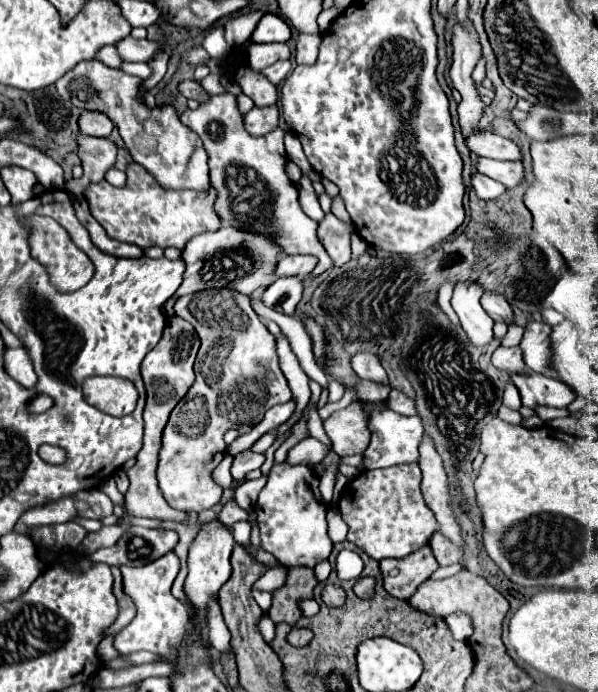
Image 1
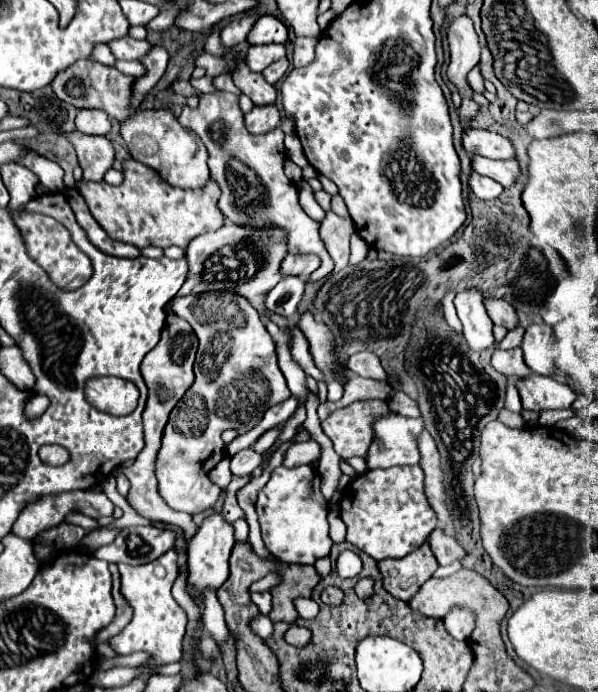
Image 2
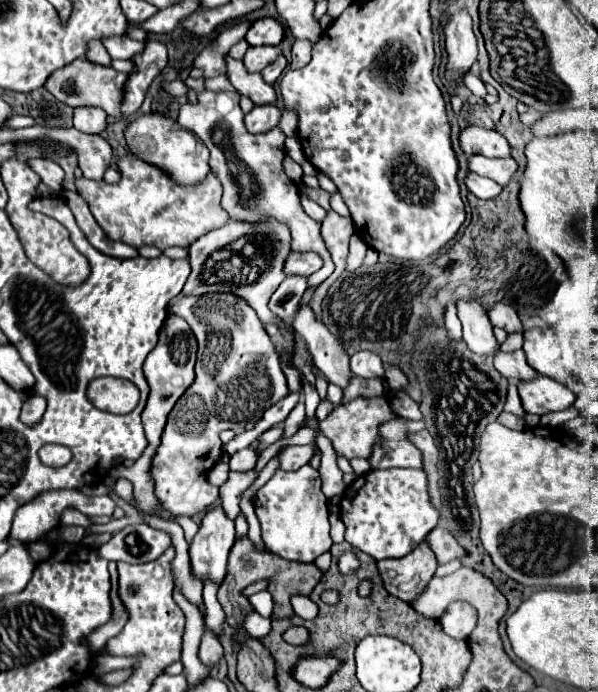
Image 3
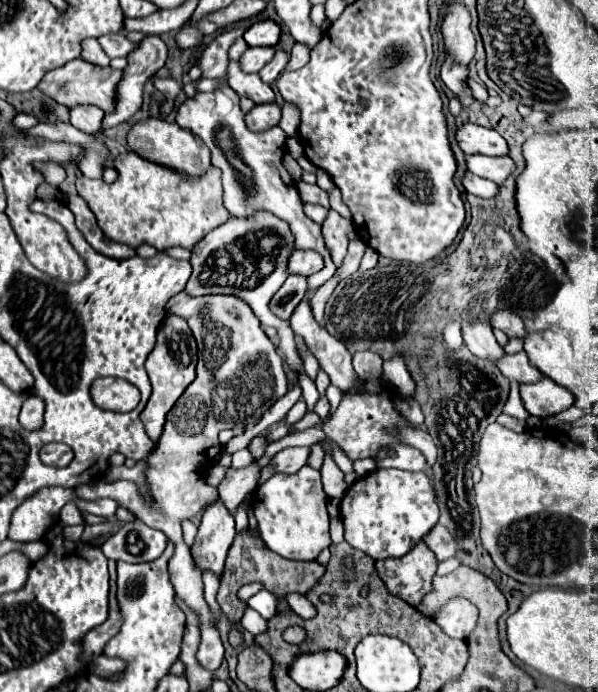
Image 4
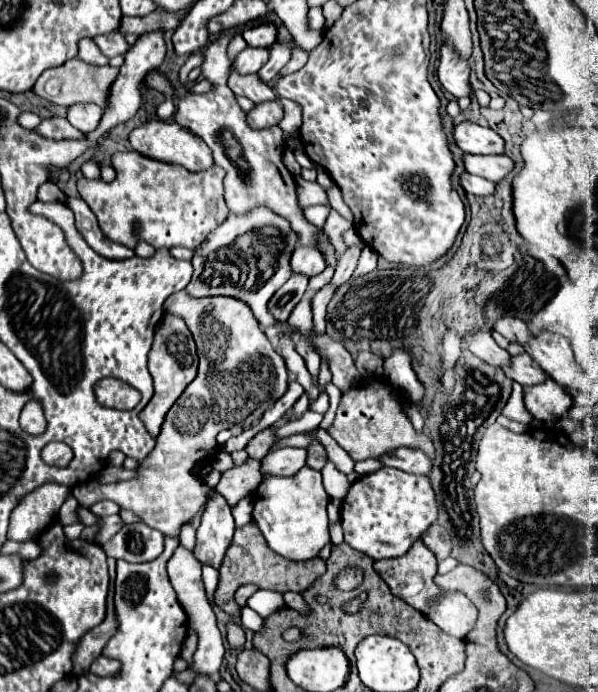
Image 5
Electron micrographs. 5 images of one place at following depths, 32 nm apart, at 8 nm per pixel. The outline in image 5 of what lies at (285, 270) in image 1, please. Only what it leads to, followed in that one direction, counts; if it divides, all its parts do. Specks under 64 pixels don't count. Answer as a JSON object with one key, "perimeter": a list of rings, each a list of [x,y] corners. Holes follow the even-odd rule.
{"perimeter":[[[296,248],[292,258],[290,258],[290,268],[296,274],[304,276],[314,276],[322,272],[322,254],[318,250],[310,248]]]}

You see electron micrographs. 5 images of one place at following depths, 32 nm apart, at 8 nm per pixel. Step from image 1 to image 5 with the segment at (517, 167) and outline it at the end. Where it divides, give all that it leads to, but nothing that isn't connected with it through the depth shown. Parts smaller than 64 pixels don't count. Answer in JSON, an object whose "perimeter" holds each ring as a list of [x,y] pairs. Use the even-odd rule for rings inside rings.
{"perimeter":[[[464,154],[466,172],[482,176],[492,182],[502,182],[504,176],[514,168],[514,162],[508,156],[472,156]]]}

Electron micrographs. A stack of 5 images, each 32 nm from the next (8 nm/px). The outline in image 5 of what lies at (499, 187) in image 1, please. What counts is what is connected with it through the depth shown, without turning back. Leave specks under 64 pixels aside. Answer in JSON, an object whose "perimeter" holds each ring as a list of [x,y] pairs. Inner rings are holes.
{"perimeter":[[[464,172],[460,176],[460,184],[468,194],[474,194],[474,196],[492,196],[494,188],[496,188],[494,182],[484,180],[480,176],[474,176],[474,174],[468,174],[468,172]]]}

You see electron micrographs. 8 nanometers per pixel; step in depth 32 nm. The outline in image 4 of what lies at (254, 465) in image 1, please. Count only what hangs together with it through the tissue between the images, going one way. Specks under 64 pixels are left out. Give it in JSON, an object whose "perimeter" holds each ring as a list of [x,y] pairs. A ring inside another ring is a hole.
{"perimeter":[[[245,448],[243,450],[239,450],[233,454],[233,467],[234,469],[242,468],[250,465],[255,459],[251,455],[250,451]]]}

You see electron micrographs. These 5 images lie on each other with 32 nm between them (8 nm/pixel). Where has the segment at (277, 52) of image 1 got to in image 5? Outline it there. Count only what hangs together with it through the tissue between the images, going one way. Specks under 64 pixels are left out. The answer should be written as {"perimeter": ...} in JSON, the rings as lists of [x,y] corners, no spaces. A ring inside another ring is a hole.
{"perimeter":[[[246,48],[238,54],[234,60],[234,66],[240,74],[252,74],[258,72],[270,58],[270,48]]]}

